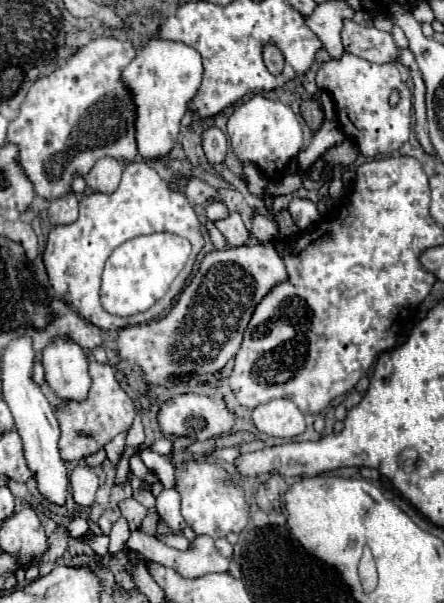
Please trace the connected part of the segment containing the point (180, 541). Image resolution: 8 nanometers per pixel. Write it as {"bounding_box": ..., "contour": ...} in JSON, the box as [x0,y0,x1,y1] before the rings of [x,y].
{"bounding_box":[158,532,190,550],"contour":[[[168,532],[166,536],[158,536],[158,540],[164,542],[166,546],[172,546],[172,548],[178,548],[178,550],[186,550],[186,548],[190,548],[190,542],[188,542],[184,536],[174,534],[174,532]]]}

